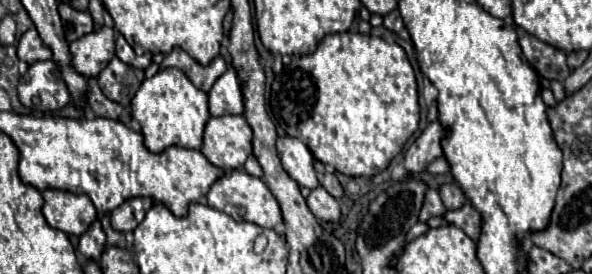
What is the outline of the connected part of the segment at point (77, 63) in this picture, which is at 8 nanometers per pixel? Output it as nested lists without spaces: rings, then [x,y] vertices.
[[[100,27],[94,33],[70,43],[72,69],[86,79],[98,77],[100,71],[114,57],[114,31],[110,27]]]

